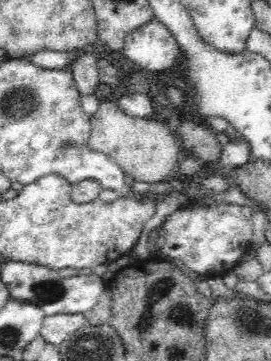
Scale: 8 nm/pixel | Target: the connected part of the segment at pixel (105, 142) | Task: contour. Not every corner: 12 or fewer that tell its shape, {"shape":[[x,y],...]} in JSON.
{"shape":[[116,99],[90,119],[86,146],[139,182],[164,182],[181,143]]}

